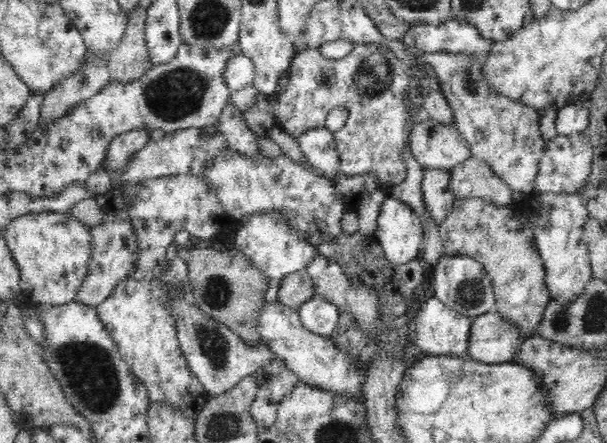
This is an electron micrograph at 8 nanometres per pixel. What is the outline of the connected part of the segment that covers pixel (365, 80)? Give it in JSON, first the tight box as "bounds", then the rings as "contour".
{"bounds":[268,43,411,193],"contour":[[[356,43],[347,56],[329,59],[321,53],[320,47],[311,47],[294,54],[287,75],[288,83],[282,93],[278,97],[268,96],[276,126],[283,132],[298,137],[307,130],[325,127],[329,112],[342,106],[348,112],[348,119],[341,130],[334,132],[334,137],[343,174],[372,174],[376,178],[377,188],[387,193],[406,179],[406,166],[400,154],[411,132],[411,118],[403,106],[402,94],[410,75],[409,68],[391,50],[381,45]]]}

